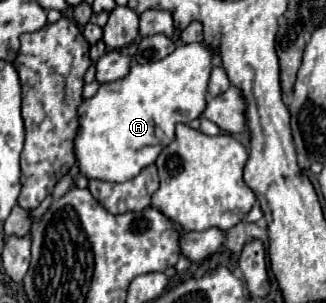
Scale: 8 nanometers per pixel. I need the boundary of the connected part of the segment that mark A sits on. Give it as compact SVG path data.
M190 43L176 47L168 57L154 63L134 63L130 73L118 81L102 83L96 95L82 101L78 107L78 135L74 139L74 153L78 159L80 175L100 181L128 181L144 167L152 165L160 151L174 139L176 123L190 123L200 117L206 105L206 85L212 71L212 53L202 43Z

